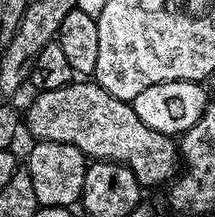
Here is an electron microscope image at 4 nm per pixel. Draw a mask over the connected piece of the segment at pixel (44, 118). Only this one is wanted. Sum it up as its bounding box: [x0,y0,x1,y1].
[22,79,177,187]

